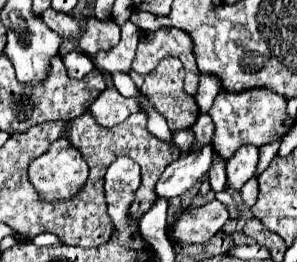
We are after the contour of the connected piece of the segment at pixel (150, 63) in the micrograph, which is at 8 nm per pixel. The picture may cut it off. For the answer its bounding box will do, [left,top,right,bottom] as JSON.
[133,27,199,95]

